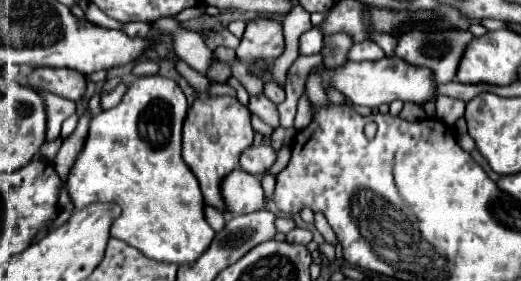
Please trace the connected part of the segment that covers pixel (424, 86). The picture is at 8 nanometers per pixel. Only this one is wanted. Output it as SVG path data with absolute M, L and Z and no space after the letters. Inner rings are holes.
M386 56L378 62L348 62L334 72L324 70L324 88L332 82L352 104L366 108L378 108L380 104L390 104L394 100L426 104L438 98L438 82L434 72L424 66L408 64L396 56Z

